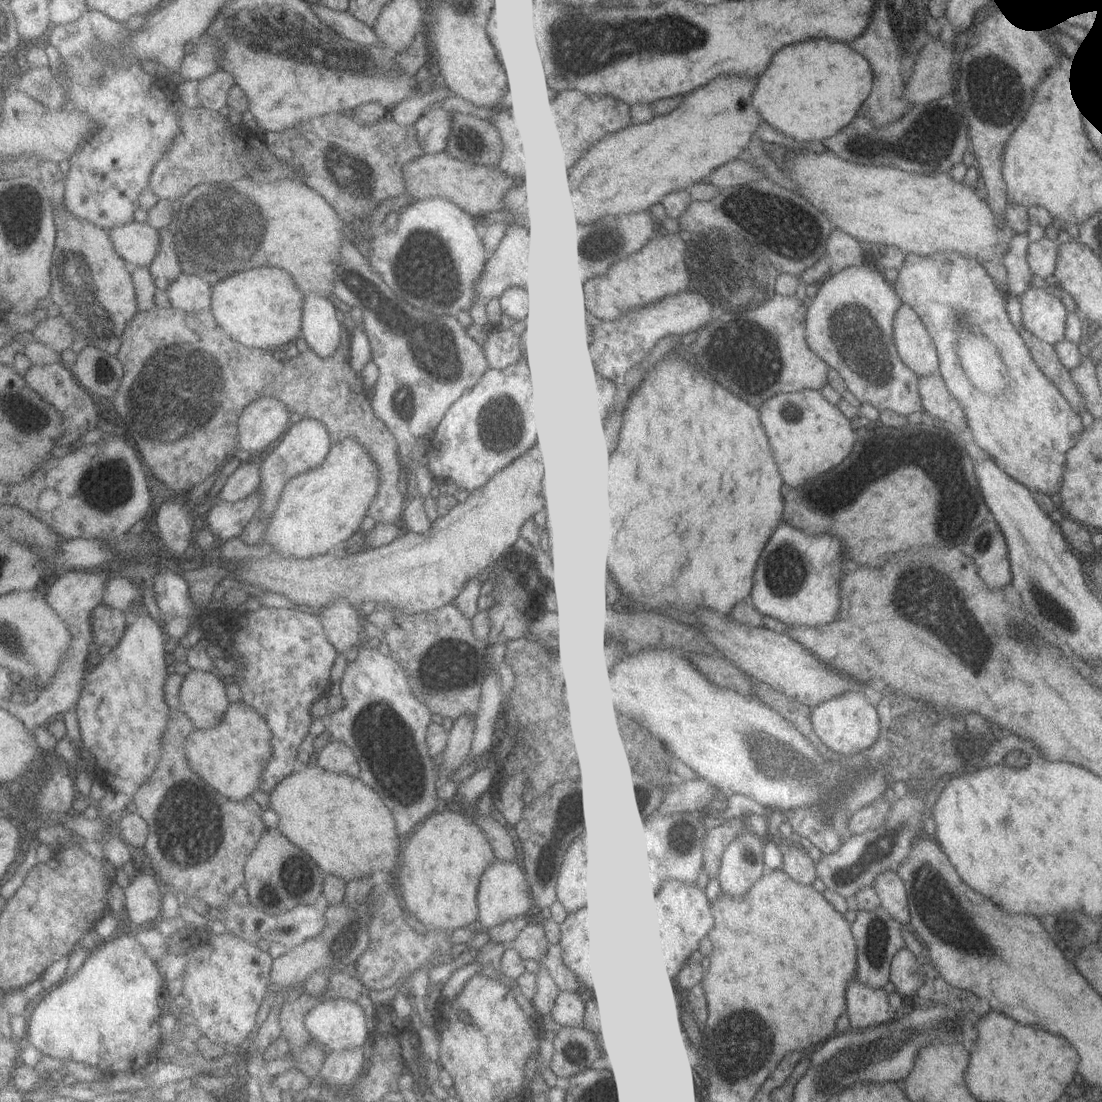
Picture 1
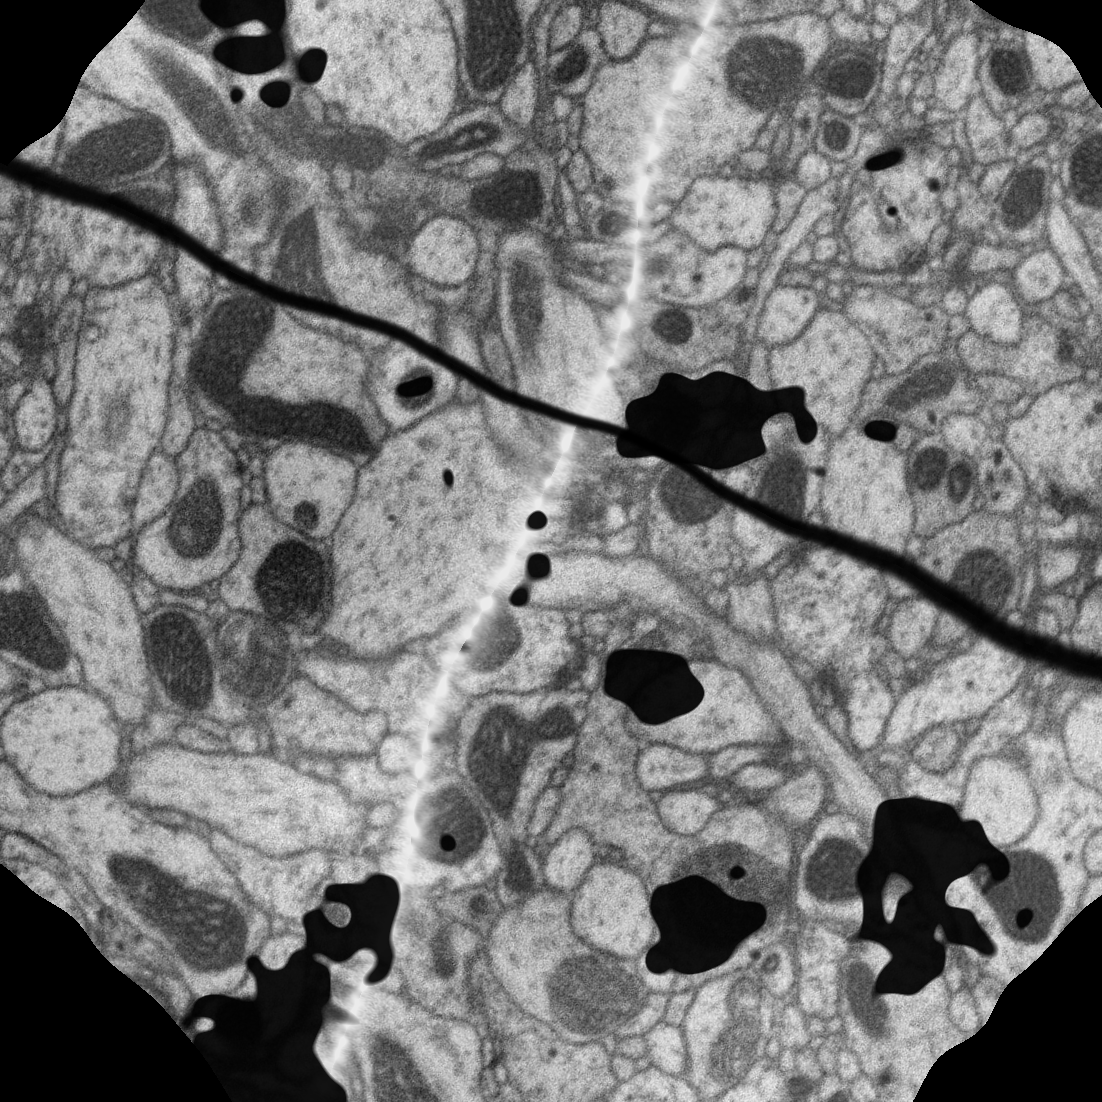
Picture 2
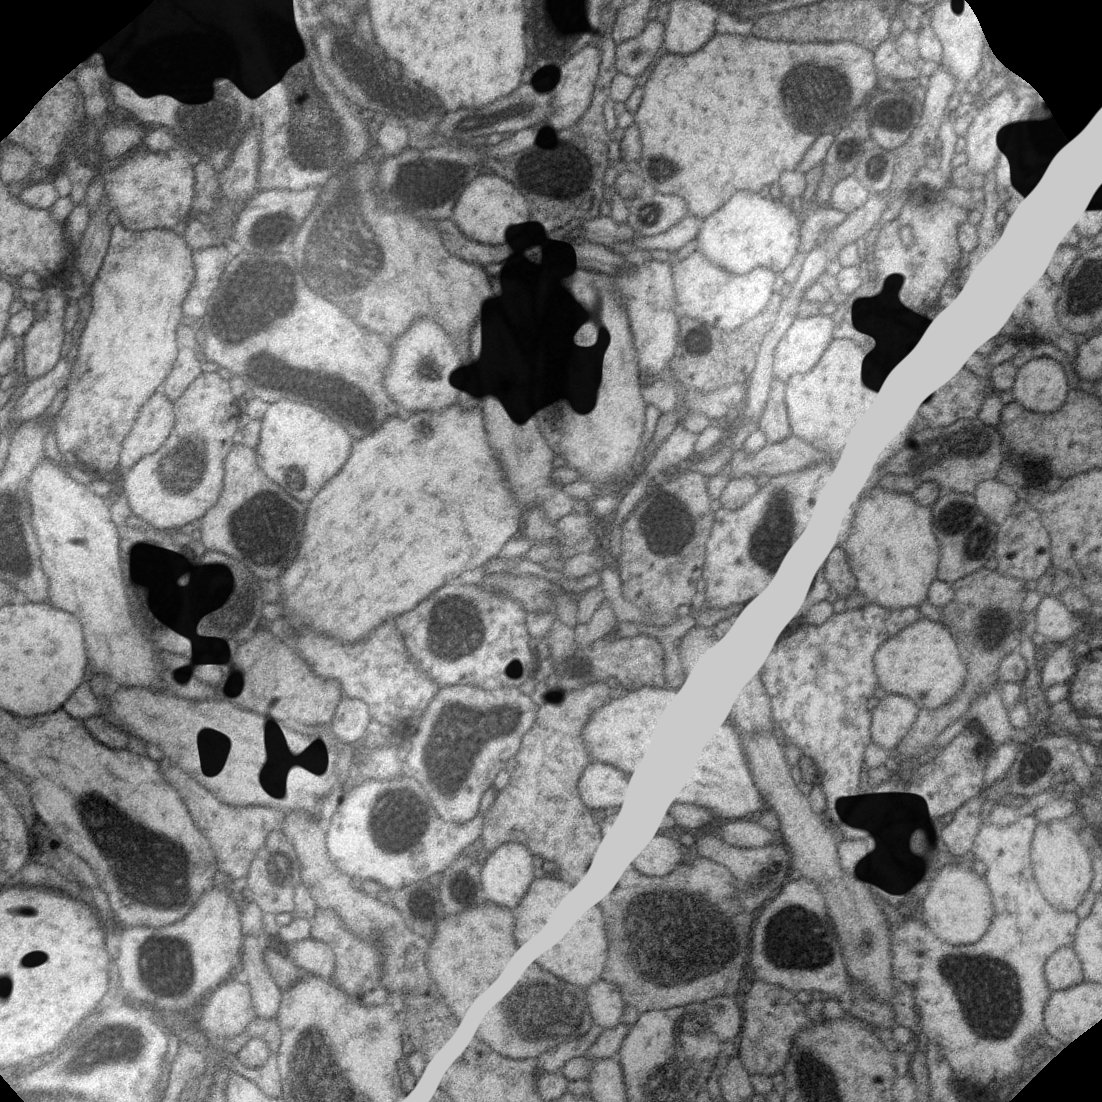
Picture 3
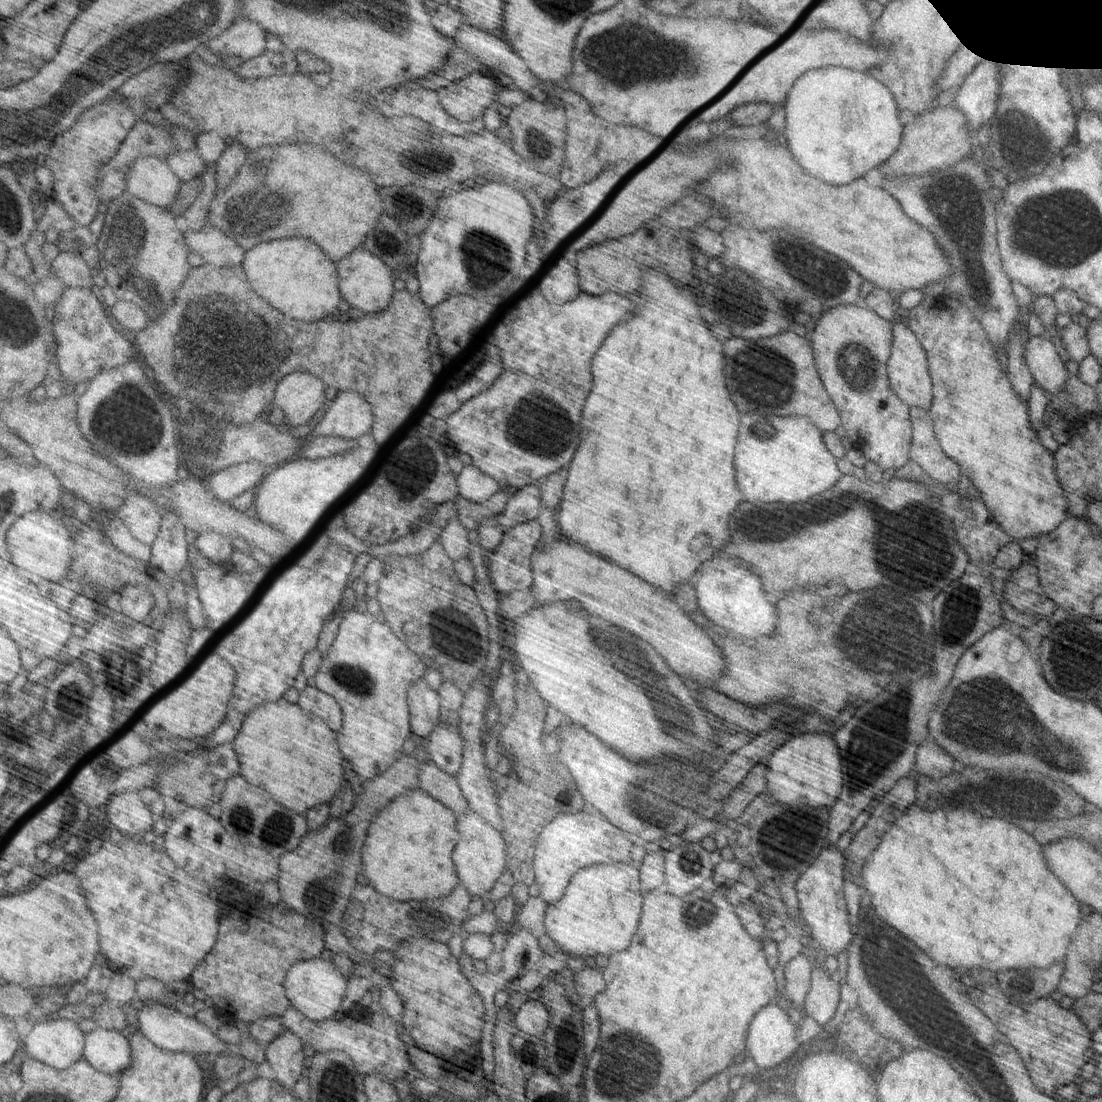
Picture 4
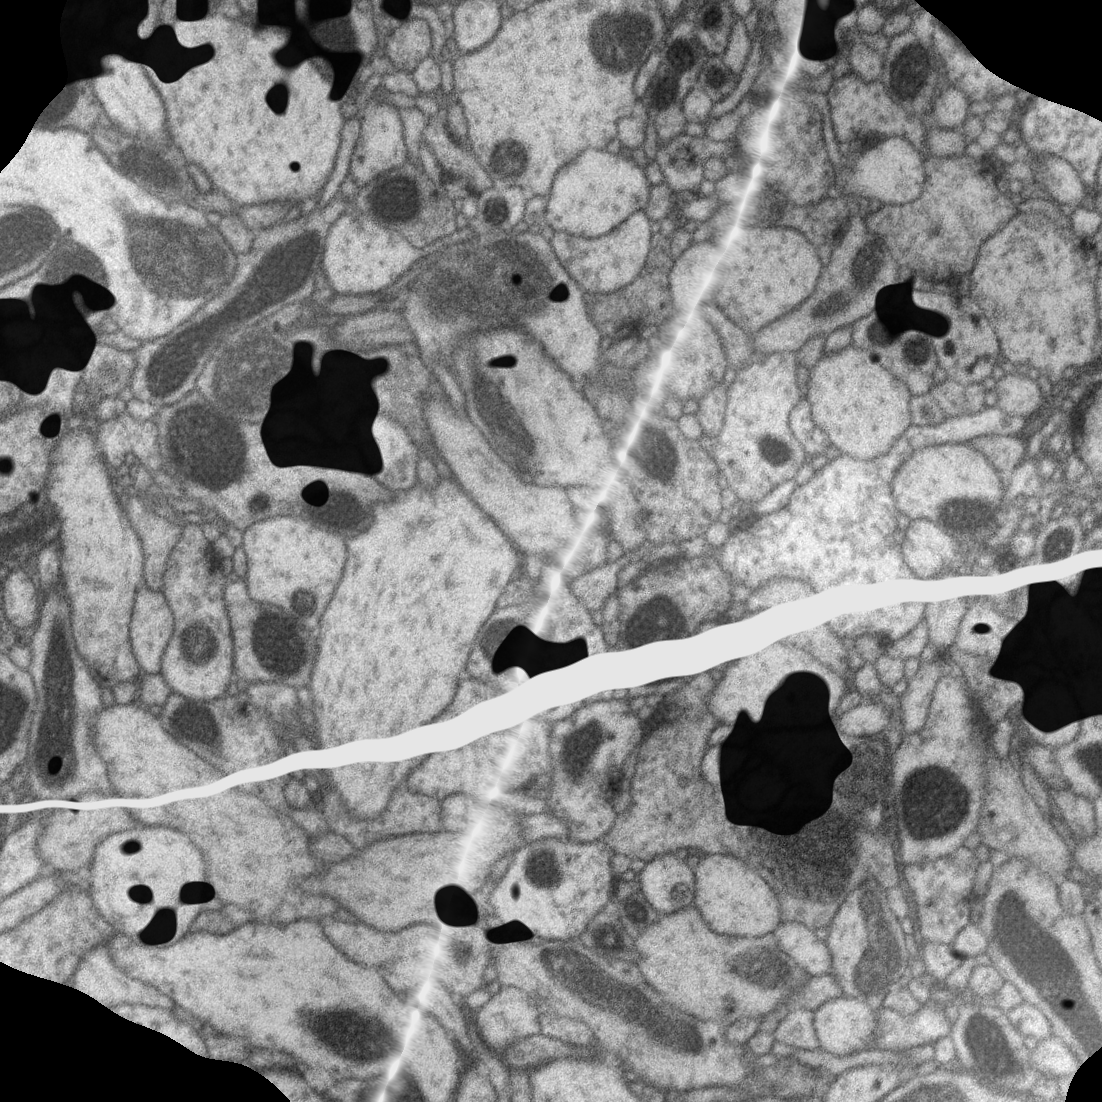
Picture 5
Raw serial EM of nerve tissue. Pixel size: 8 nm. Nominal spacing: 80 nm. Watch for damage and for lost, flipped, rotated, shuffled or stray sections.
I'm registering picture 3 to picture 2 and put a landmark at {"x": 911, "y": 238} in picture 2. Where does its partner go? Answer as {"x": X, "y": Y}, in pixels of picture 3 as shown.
{"x": 931, "y": 276}

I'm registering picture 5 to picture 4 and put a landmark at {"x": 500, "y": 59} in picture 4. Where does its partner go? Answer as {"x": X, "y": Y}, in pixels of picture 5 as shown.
{"x": 468, "y": 1041}

